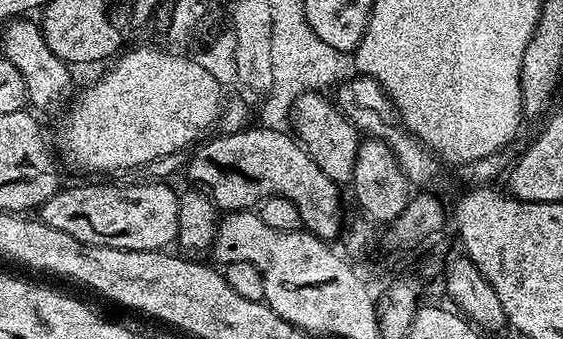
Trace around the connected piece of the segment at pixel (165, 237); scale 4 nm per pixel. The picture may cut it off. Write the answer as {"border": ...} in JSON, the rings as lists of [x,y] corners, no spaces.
{"border":[[[140,181],[120,187],[117,183],[89,183],[86,187],[66,186],[56,191],[49,200],[41,204],[39,217],[51,229],[63,229],[63,233],[71,233],[84,243],[94,243],[100,247],[118,247],[123,250],[151,250],[159,251],[168,248],[177,237],[179,225],[178,192],[172,191],[165,181]]]}

